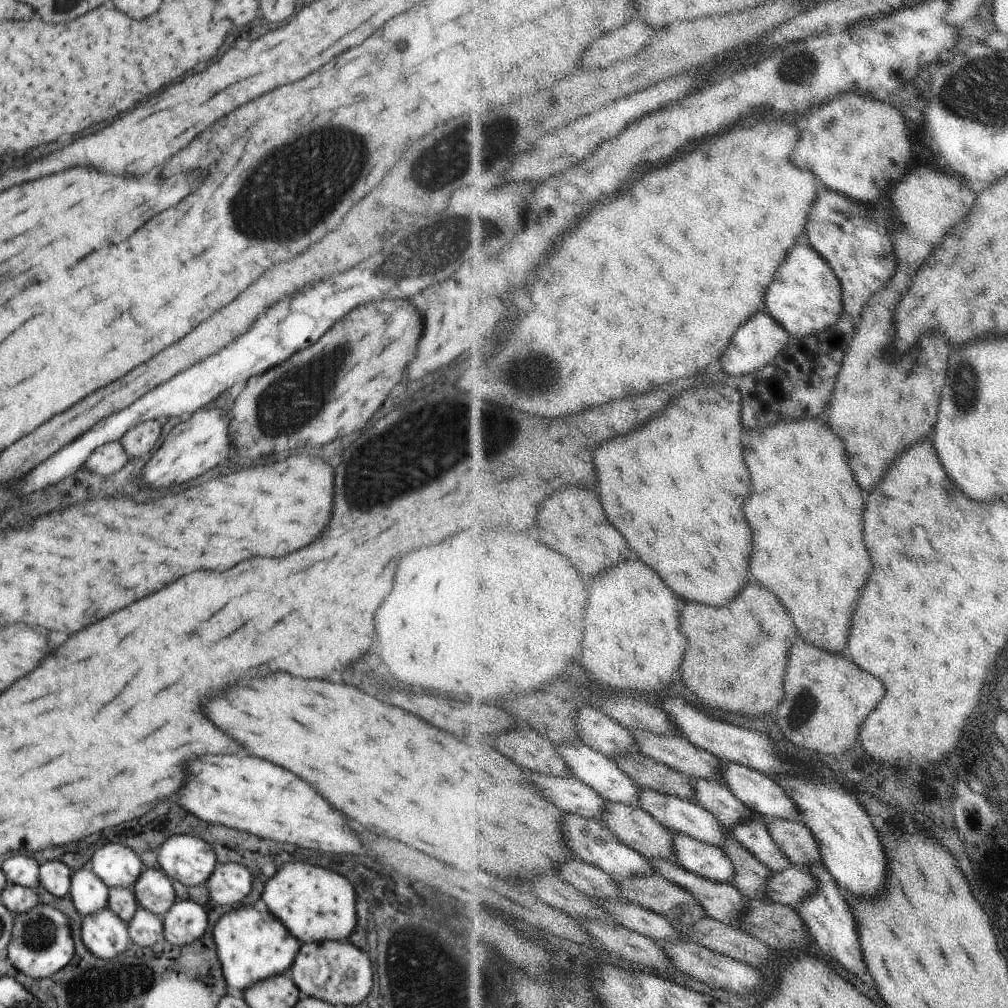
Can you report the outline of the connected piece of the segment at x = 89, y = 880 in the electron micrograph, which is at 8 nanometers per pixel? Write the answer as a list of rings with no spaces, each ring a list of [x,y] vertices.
[[[85,865],[71,876],[69,895],[76,910],[85,917],[107,907],[109,889],[89,865]]]

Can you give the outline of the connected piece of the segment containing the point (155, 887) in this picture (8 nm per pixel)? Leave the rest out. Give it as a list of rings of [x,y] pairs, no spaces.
[[[157,867],[144,868],[132,888],[139,906],[162,917],[178,898],[170,879]]]

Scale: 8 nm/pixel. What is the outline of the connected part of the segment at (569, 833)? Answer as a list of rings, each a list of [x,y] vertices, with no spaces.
[[[568,813],[565,816],[563,828],[565,829],[567,848],[574,857],[588,864],[599,866],[611,875],[622,877],[656,873],[654,865],[646,855],[626,846],[621,838],[614,834],[602,821]]]

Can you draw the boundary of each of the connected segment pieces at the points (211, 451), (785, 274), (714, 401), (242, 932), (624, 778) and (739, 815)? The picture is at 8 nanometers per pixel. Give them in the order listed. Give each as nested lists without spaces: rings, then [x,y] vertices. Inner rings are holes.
[[[219,406],[201,408],[200,411],[191,415],[189,420],[181,421],[170,431],[158,451],[146,464],[144,484],[152,488],[168,488],[174,484],[186,484],[188,480],[220,464],[220,460],[224,460],[230,450],[230,423],[230,413],[226,414]]]
[[[798,243],[794,252],[790,252],[790,260],[786,260],[778,272],[767,298],[767,310],[792,336],[805,337],[824,332],[846,313],[844,285],[817,248],[812,244],[801,246]]]
[[[704,380],[700,386],[692,386],[688,390],[684,390],[678,400],[674,400],[674,404],[670,404],[670,408],[666,408],[666,412],[662,412],[662,416],[656,416],[654,420],[650,420],[650,424],[608,440],[606,444],[602,444],[602,448],[598,450],[598,468],[602,474],[602,500],[604,506],[610,514],[610,520],[614,520],[614,524],[618,524],[618,528],[622,528],[622,532],[626,532],[626,538],[630,540],[632,548],[636,548],[636,552],[640,552],[642,560],[646,560],[648,564],[652,564],[662,578],[678,592],[678,596],[684,596],[688,600],[694,602],[704,602],[704,604],[712,604],[712,606],[726,606],[730,604],[740,590],[744,590],[744,586],[750,580],[750,560],[752,560],[752,552],[754,552],[754,532],[746,520],[746,512],[744,512],[744,504],[748,502],[750,494],[752,494],[752,476],[750,476],[750,468],[746,464],[746,456],[744,456],[744,440],[742,440],[742,432],[744,432],[744,424],[742,424],[742,392],[734,386],[728,386],[724,382],[714,382],[714,380]]]
[[[240,906],[223,914],[214,926],[213,938],[228,992],[235,994],[241,994],[248,987],[251,987],[251,984],[257,983],[259,980],[288,973],[302,943],[294,938],[290,931],[284,928],[284,924],[270,911],[260,912],[254,906]]]
[[[580,740],[577,743],[564,743],[556,745],[557,750],[563,754],[563,757],[569,764],[569,770],[580,780],[595,788],[603,797],[612,801],[623,802],[641,808],[641,790],[642,787],[631,775],[626,774],[620,765],[604,751],[594,748],[592,745]]]
[[[692,778],[697,803],[706,810],[712,811],[714,816],[727,827],[734,828],[752,812],[748,805],[720,781]]]

